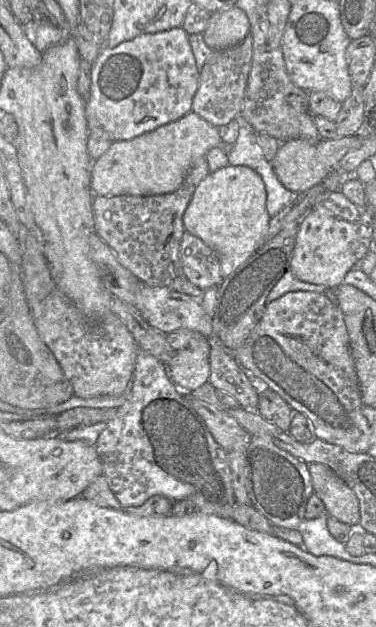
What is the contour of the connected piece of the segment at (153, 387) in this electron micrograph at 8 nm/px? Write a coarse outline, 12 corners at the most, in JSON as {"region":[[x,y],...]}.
{"region":[[139,351],[95,447],[123,506],[231,519],[228,452]]}

